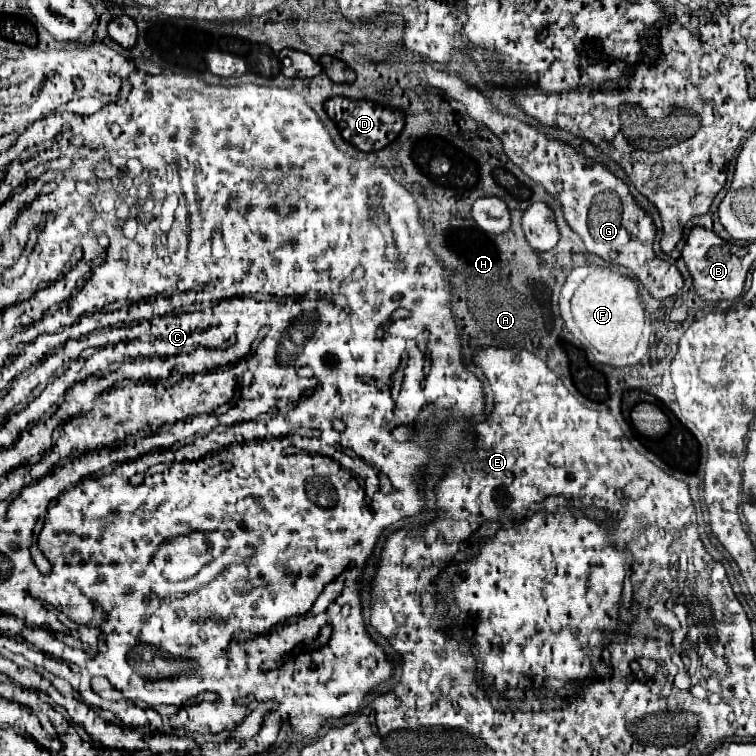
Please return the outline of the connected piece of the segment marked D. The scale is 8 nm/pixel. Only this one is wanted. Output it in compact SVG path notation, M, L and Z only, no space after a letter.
M330 98L324 104L326 114L334 120L334 124L340 130L340 136L350 142L354 148L358 148L360 152L378 152L384 146L388 146L390 142L394 142L394 138L400 134L400 130L404 128L404 114L398 110L390 110L390 108L382 108L376 106L374 102L366 102L366 100L350 100L350 98Z

